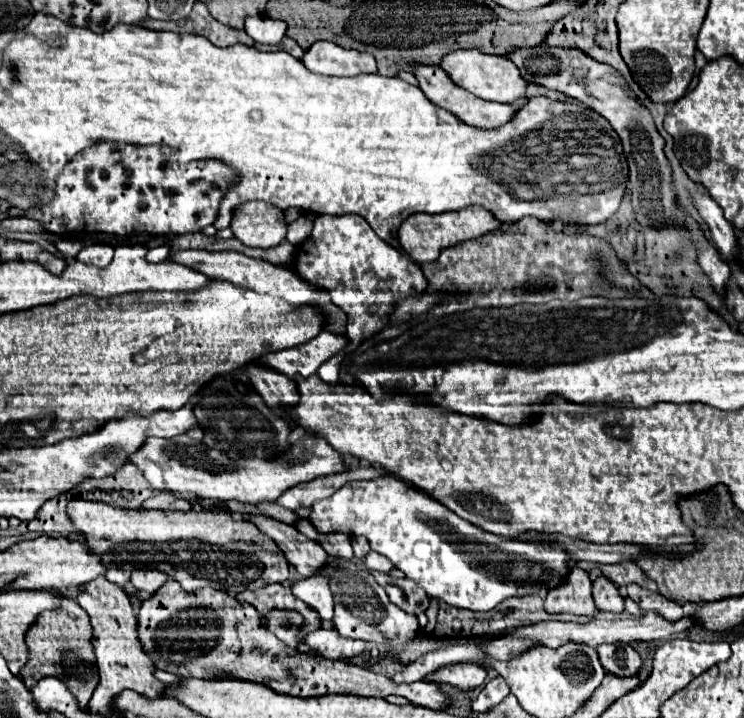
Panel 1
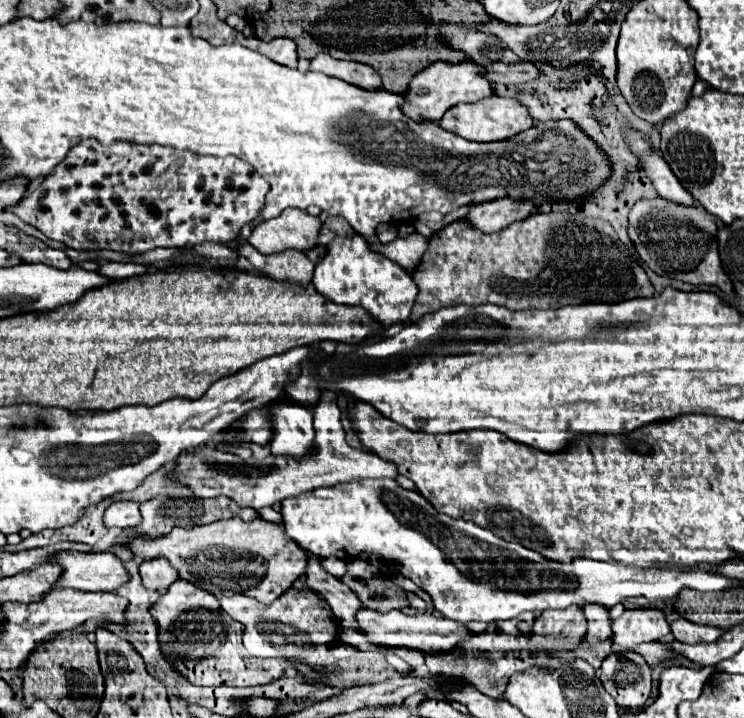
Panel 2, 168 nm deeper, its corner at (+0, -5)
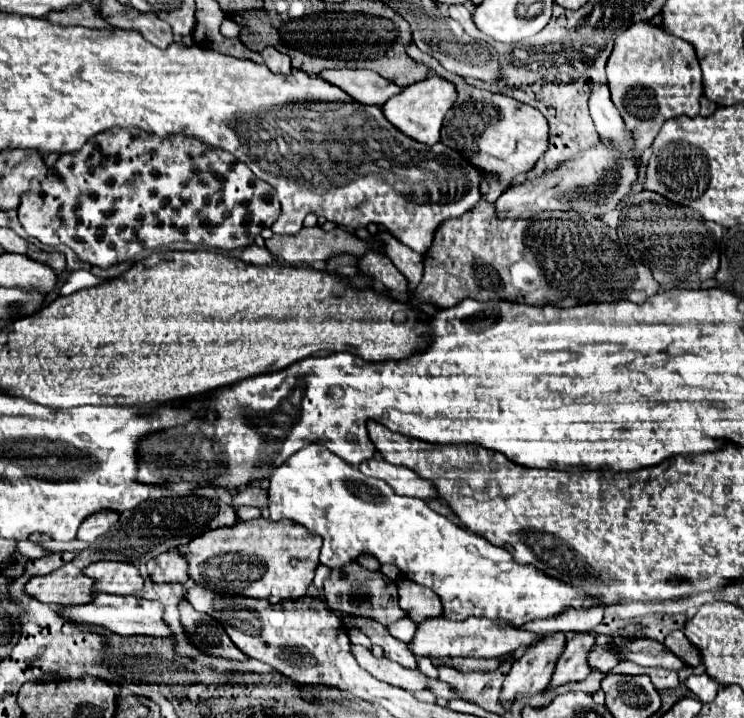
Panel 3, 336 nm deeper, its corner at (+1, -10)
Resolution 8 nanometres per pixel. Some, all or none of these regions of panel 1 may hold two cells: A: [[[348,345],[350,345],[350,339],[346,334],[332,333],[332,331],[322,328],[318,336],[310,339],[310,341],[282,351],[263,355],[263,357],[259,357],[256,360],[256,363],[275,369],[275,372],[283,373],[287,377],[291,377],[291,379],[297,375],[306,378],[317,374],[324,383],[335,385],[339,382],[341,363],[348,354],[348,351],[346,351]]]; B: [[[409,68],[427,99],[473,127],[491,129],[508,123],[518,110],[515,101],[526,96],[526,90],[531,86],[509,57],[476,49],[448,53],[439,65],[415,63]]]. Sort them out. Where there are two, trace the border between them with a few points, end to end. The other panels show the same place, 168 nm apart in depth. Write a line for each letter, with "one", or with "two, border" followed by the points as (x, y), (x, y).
A: two, border (345, 350), (340, 350), (331, 356), (317, 369), (316, 373)
B: two, border (439, 65), (456, 84), (459, 84), (475, 96), (513, 104)

